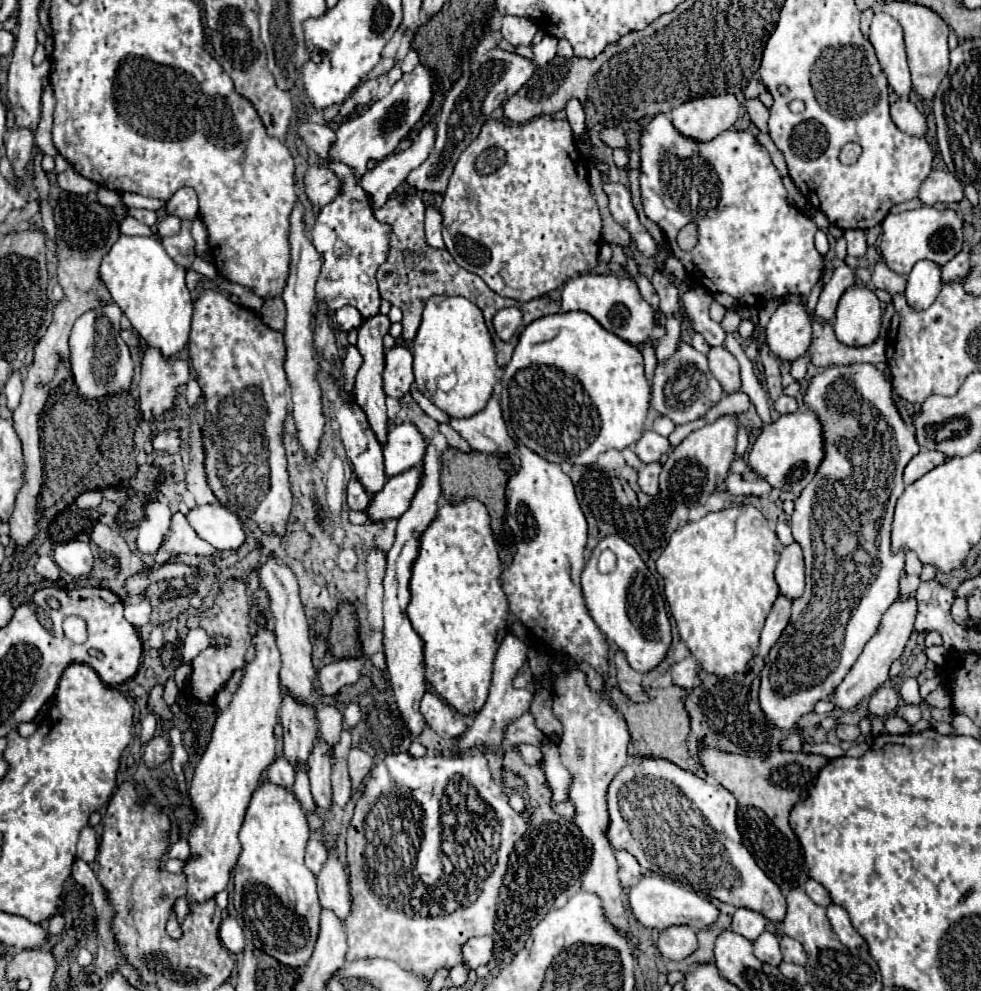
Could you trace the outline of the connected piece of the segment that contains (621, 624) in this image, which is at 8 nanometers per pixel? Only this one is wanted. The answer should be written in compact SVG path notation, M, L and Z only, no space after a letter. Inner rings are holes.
M606 536L602 542L598 542L590 562L582 572L582 592L586 608L600 632L612 640L620 652L624 652L628 664L636 672L648 674L666 660L666 652L672 644L672 630L664 598L660 596L656 578L626 540L620 536ZM602 550L612 550L618 558L616 570L610 574L602 574L596 568Z

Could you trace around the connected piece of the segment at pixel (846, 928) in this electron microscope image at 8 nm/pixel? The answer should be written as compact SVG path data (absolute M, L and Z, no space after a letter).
M830 904L830 906L828 906L828 918L830 918L832 930L836 932L836 936L840 938L840 942L842 942L844 946L848 946L848 948L858 948L858 946L864 944L864 938L854 930L848 912L846 912L842 906Z

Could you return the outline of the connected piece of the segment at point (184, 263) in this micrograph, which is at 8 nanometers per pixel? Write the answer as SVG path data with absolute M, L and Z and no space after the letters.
M182 220L182 230L176 236L162 238L168 256L184 270L192 270L192 262L196 258L196 248L194 248L194 238L190 234L190 228L192 228L192 220Z

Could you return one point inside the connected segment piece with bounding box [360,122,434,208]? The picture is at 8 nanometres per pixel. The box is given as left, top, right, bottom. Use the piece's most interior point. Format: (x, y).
(379, 183)

